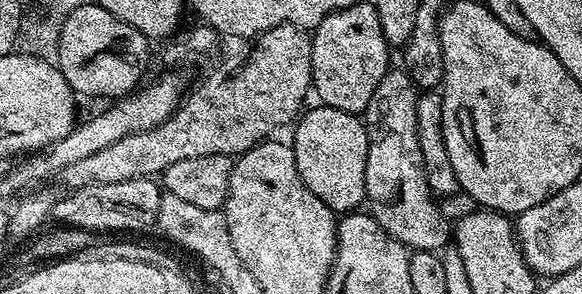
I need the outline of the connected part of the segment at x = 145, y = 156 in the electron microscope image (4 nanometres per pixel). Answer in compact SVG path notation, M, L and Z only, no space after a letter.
M282 24L256 35L249 46L252 47L248 55L237 66L230 67L228 71L214 71L193 94L191 91L181 101L180 107L165 122L153 130L122 136L122 140L114 140L114 144L102 148L102 152L94 152L94 156L85 156L74 164L66 164L66 168L62 168L58 175L58 181L65 186L63 189L71 192L98 184L118 184L122 180L160 176L166 168L170 168L170 164L177 160L194 160L194 156L239 156L259 142L271 139L275 130L288 125L291 127L305 109L304 97L312 90L311 33L294 24Z

